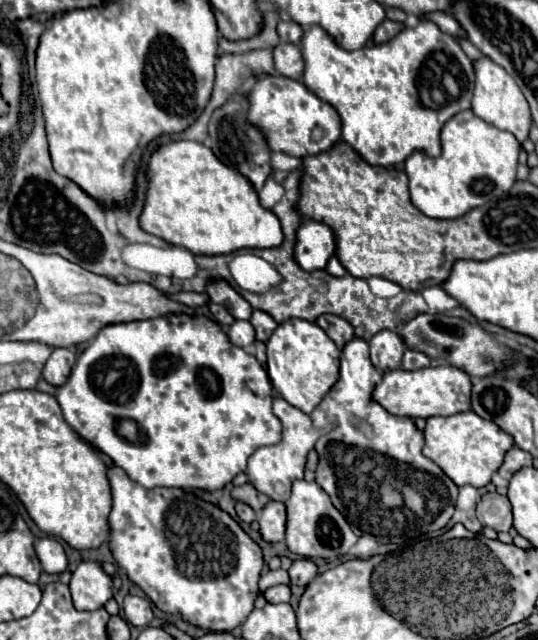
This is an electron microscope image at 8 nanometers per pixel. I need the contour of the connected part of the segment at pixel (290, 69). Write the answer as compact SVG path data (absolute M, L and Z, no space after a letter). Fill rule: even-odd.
M280 43L274 49L274 63L288 79L300 79L300 73L304 73L304 57L300 57L300 49L292 43Z

